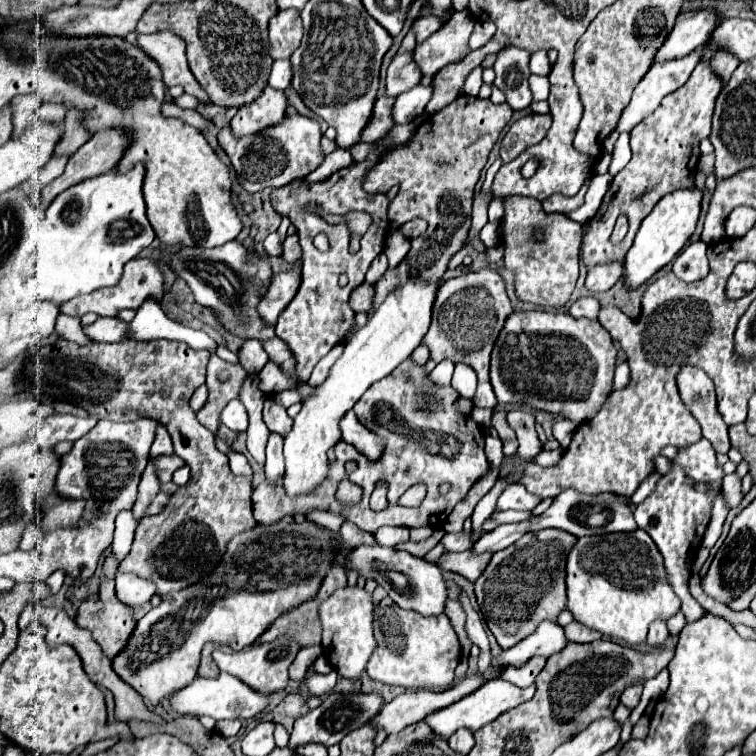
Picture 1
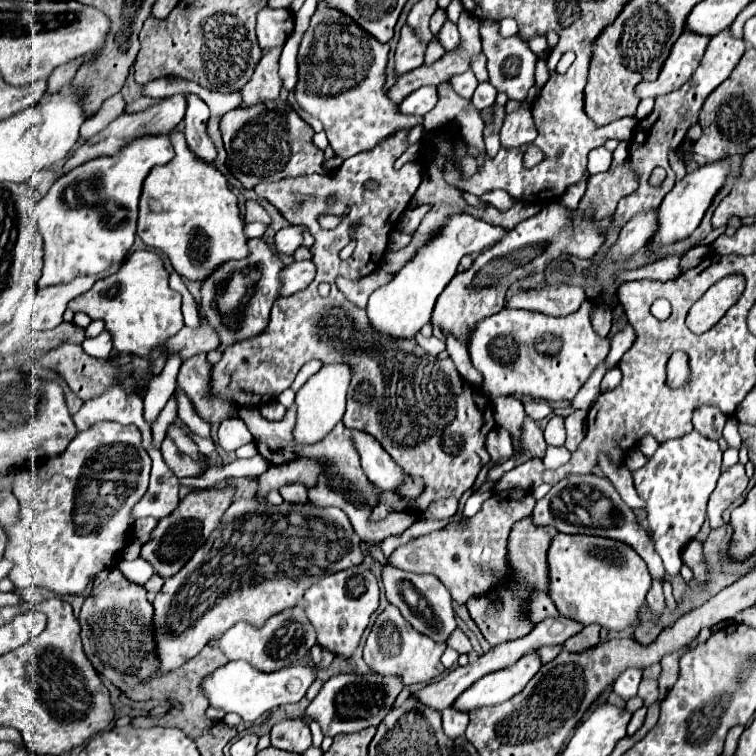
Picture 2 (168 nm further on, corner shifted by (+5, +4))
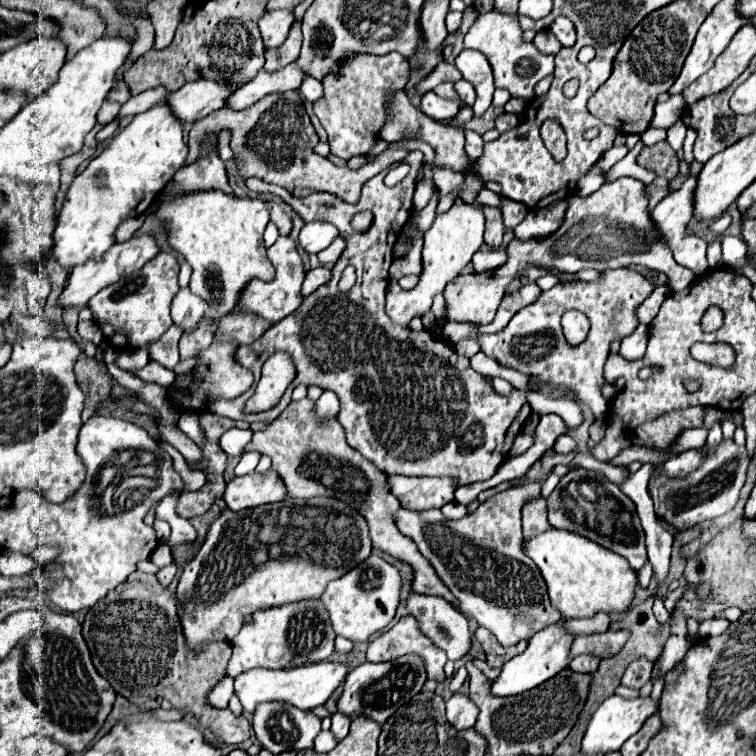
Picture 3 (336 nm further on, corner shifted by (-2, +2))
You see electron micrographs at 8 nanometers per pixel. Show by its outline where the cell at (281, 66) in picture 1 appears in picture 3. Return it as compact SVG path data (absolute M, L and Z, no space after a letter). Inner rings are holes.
M305 80L303 86L299 88L299 92L301 92L309 102L317 102L317 100L321 100L321 96L323 96L323 86L321 86L321 82L317 82L317 80Z

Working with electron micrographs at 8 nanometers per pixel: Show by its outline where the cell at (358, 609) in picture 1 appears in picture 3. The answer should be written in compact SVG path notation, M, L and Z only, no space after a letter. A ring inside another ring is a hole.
M371 554L365 562L361 562L345 576L329 582L321 600L331 616L337 634L347 636L353 642L365 642L371 634L375 634L379 628L389 626L389 622L395 618L397 606L401 602L401 586L403 580L399 570L385 562L381 556Z

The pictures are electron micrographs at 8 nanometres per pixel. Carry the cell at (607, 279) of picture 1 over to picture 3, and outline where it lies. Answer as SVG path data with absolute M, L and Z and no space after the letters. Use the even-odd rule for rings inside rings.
M689 176L681 188L673 194L669 194L667 198L663 198L663 202L659 202L653 210L651 210L651 216L653 216L653 222L657 224L661 236L669 242L673 254L677 256L677 262L689 270L693 270L693 274L701 276L705 270L707 270L707 258L705 258L705 248L707 248L707 242L695 234L687 234L687 224L689 220L693 218L693 194L695 194L695 188L697 188L697 176Z

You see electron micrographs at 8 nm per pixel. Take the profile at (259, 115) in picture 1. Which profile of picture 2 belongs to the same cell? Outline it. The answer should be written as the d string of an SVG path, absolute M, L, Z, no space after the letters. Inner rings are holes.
M270 48L264 52L262 60L254 70L254 78L240 90L242 104L240 108L250 108L266 100L274 100L280 94L282 82L278 78L278 58L282 48Z

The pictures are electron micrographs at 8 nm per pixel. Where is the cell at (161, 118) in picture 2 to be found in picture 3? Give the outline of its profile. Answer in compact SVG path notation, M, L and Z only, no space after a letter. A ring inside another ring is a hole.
M195 80L171 92L167 104L171 106L173 114L183 122L195 122L205 118L213 110L221 110L229 104L231 94L235 92L233 86L217 84L213 80Z

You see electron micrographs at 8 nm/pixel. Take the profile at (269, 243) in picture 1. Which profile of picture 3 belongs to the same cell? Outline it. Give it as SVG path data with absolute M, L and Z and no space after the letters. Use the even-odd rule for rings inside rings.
M313 220L303 226L303 230L299 234L299 244L301 244L301 248L305 248L305 252L319 254L337 236L339 236L339 230L333 224L325 222L325 220Z

